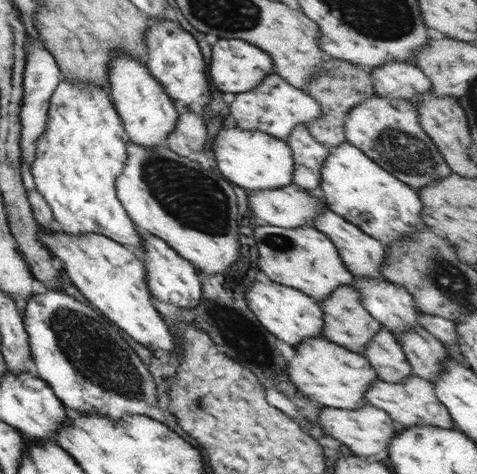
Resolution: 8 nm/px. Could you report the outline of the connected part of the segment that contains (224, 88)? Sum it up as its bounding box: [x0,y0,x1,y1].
[206,39,273,94]

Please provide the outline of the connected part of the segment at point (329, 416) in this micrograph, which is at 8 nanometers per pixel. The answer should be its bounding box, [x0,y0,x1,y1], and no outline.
[318,404,401,458]

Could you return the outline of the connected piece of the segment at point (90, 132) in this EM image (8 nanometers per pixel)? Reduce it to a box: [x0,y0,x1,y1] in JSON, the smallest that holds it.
[31,79,142,260]

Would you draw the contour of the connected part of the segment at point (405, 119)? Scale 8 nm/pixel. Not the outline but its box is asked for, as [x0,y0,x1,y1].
[346,95,451,189]

